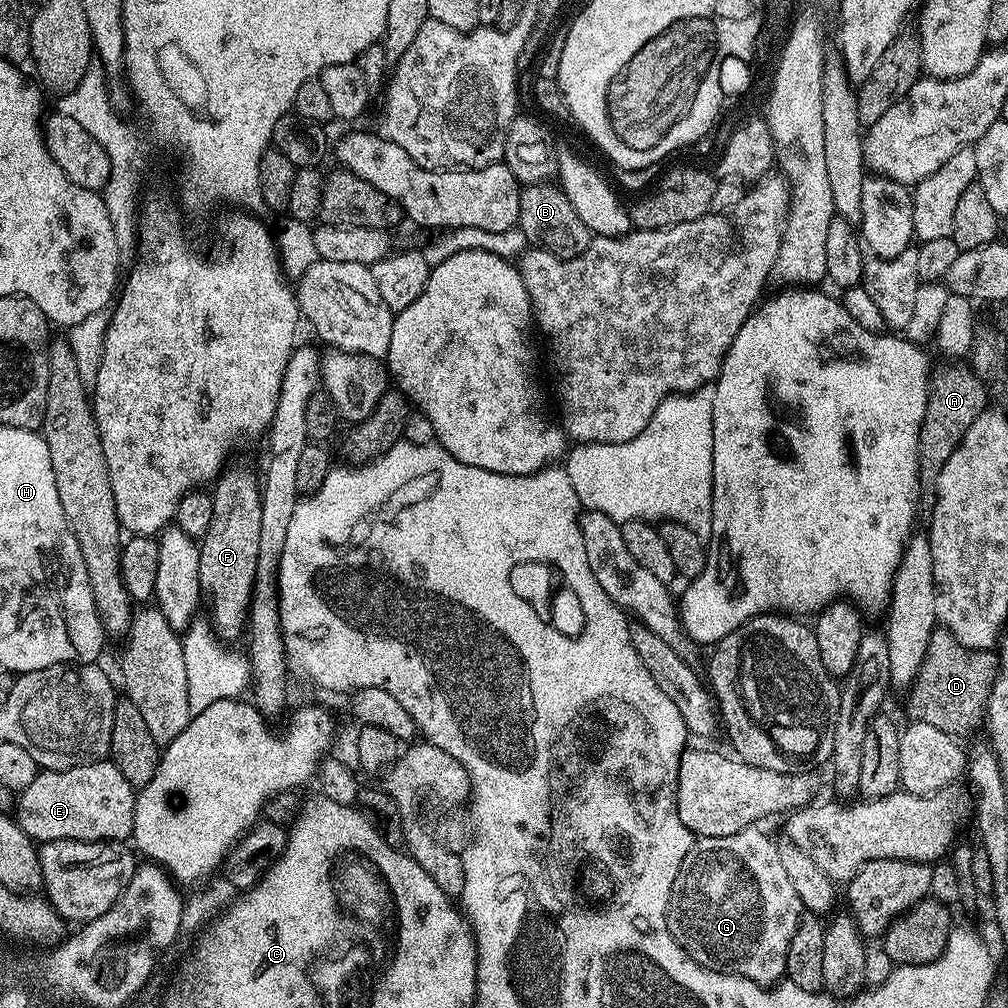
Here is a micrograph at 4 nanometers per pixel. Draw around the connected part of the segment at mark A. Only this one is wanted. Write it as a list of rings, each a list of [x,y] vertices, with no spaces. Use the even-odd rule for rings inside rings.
[[[948,362],[945,368],[931,373],[928,385],[928,401],[926,414],[920,427],[918,442],[918,458],[920,459],[920,488],[932,490],[936,487],[938,474],[942,474],[942,466],[946,466],[946,458],[954,454],[954,450],[962,442],[966,430],[970,430],[970,422],[978,418],[989,407],[988,394],[984,390],[985,381],[977,376],[971,367],[960,362]]]

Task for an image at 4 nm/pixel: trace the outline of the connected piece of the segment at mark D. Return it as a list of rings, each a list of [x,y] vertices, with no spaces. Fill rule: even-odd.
[[[937,627],[930,638],[930,644],[926,646],[925,657],[914,682],[907,689],[908,701],[904,708],[908,711],[908,720],[912,722],[926,722],[929,726],[935,726],[946,734],[957,738],[965,738],[976,727],[983,725],[988,711],[988,699],[990,690],[996,681],[996,672],[1000,668],[1000,658],[995,651],[986,648],[964,648],[951,636],[945,628]]]

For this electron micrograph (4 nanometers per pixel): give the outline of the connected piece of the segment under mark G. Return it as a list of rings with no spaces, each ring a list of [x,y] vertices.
[[[753,826],[722,838],[697,839],[672,883],[667,917],[668,929],[678,946],[703,968],[725,972],[727,976],[741,976],[755,984],[775,986],[785,979],[790,938],[794,938],[794,930],[798,930],[805,906],[778,859],[777,841],[771,840],[762,829]]]

